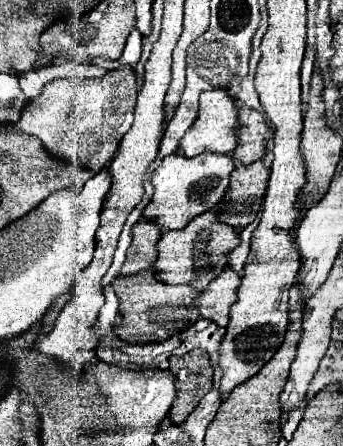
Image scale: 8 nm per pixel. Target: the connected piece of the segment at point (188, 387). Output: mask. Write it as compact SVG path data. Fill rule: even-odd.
M191 350L185 356L177 358L171 356L169 358L169 368L175 372L185 368L189 372L187 380L175 380L177 384L177 398L169 410L169 418L173 424L181 424L191 410L195 410L195 406L199 404L199 400L203 398L203 394L207 394L207 390L211 390L211 380L213 380L213 370L209 364L209 356L205 350Z

